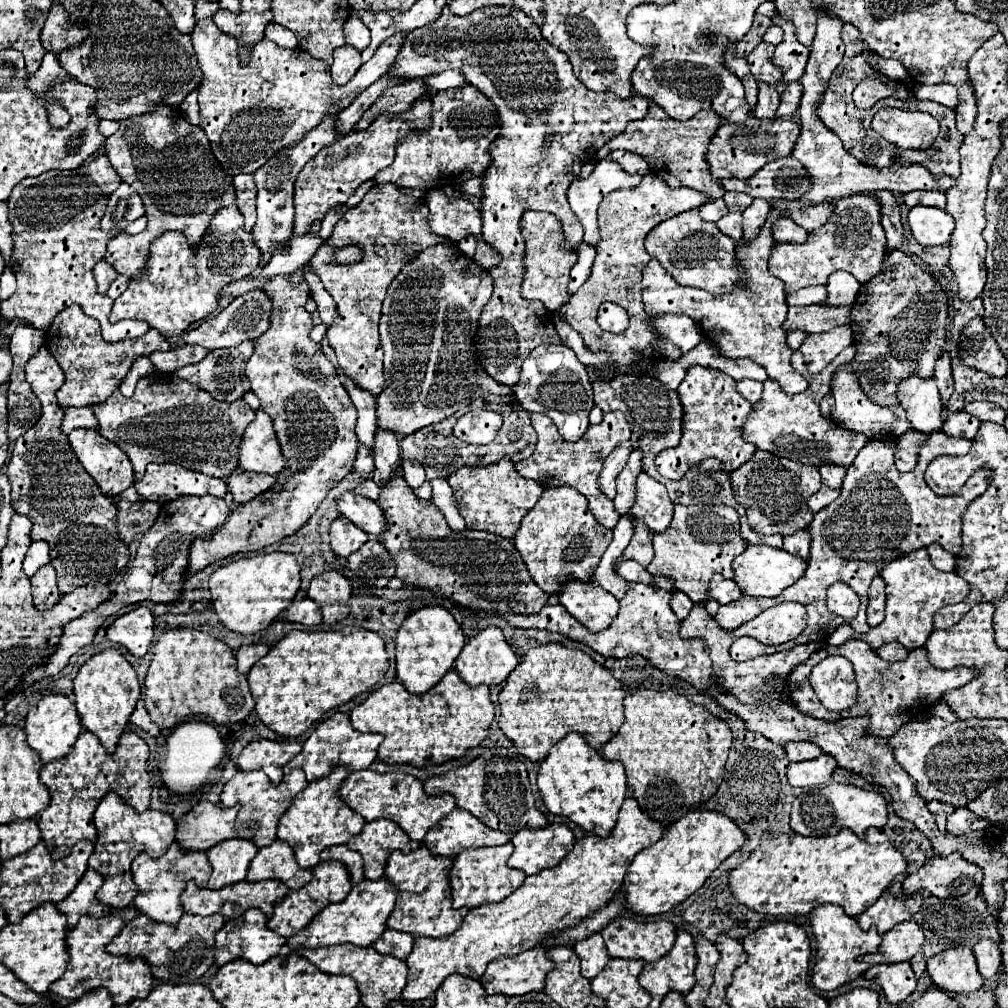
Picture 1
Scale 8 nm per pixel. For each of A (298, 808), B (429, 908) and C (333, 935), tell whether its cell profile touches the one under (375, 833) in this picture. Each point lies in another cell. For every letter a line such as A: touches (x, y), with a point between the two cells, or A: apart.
A: touches (357, 833)
B: touches (390, 854)
C: touches (373, 880)

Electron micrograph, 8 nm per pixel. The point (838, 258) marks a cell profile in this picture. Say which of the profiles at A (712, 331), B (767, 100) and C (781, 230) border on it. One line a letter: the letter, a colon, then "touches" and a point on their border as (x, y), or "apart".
A: touches (771, 273)
B: apart
C: touches (794, 242)

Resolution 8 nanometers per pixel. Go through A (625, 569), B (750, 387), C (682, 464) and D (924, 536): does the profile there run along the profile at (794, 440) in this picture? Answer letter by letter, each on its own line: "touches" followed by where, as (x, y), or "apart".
A: apart
B: touches (761, 395)
C: touches (742, 428)
D: touches (857, 455)

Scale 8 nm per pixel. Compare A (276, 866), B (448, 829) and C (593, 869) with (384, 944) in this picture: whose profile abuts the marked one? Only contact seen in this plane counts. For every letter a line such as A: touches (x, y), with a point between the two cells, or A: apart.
A: apart
B: apart
C: touches (411, 949)

